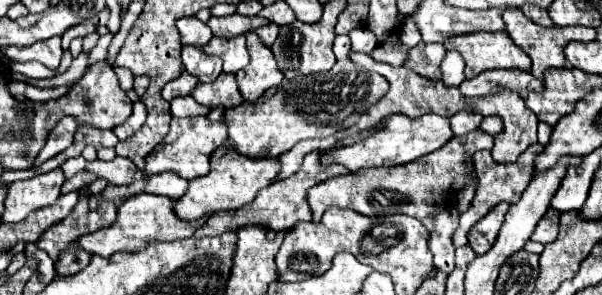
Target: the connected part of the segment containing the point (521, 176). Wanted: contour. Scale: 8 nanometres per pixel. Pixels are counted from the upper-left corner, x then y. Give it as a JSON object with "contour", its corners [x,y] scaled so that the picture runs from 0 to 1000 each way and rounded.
{"contour":[[[887,485],[884,498],[877,498],[877,512],[870,512],[857,553],[847,553],[847,559],[831,559],[817,539],[814,512],[794,512],[791,525],[784,525],[784,553],[787,553],[787,573],[791,573],[791,600],[794,600],[794,641],[791,641],[791,661],[784,675],[784,695],[777,702],[777,715],[771,715],[764,729],[764,763],[757,776],[757,797],[754,797],[754,837],[764,837],[764,831],[774,831],[777,810],[774,810],[774,790],[777,776],[797,749],[817,702],[824,702],[827,688],[841,681],[841,688],[857,688],[864,681],[864,661],[867,647],[877,634],[880,607],[884,607],[884,573],[887,573],[887,532],[900,512],[904,498],[897,485]]]}

